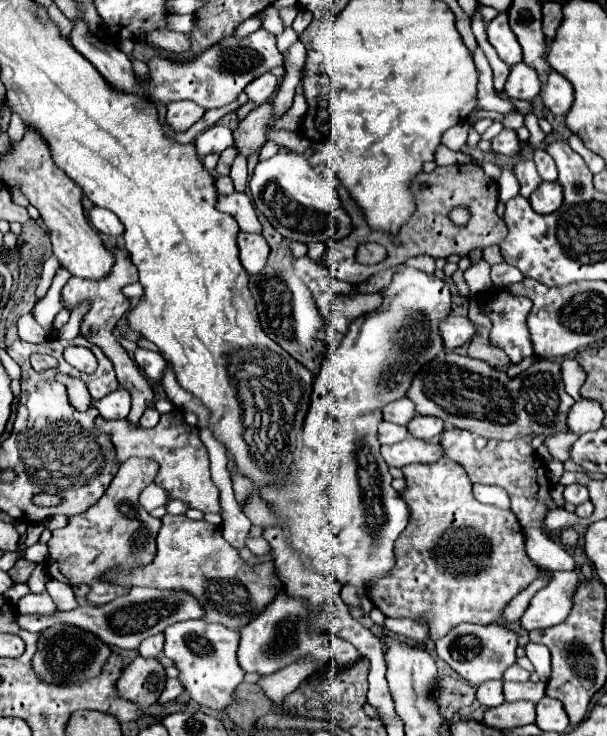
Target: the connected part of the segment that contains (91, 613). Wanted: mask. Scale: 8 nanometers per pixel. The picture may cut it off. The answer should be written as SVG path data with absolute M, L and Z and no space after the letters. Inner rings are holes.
M133 588L129 594L115 598L103 606L77 606L71 612L57 612L55 616L15 616L15 622L29 632L41 632L51 624L75 624L83 630L93 632L109 646L117 646L123 650L139 648L139 644L155 634L161 634L167 626L187 620L187 618L203 618L201 602L185 590L163 590L163 588Z

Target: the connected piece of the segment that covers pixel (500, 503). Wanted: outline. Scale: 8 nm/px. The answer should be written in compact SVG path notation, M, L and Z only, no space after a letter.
M477 484L477 486L473 486L473 492L475 492L475 498L477 498L479 502L493 504L493 506L503 508L503 510L511 510L509 496L507 496L507 492L503 492L503 488L499 488L499 486L483 486L483 484Z

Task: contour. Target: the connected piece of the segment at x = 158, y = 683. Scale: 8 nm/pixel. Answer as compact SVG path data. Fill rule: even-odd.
M137 656L117 680L117 690L119 696L147 708L149 704L159 700L161 692L165 690L165 684L167 684L167 674L161 662L157 658Z

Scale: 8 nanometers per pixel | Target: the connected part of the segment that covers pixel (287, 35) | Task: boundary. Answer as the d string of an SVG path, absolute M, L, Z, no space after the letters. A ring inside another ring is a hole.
M285 28L279 36L277 36L277 48L281 50L281 52L285 52L295 40L297 40L299 36L295 34L295 30L293 28Z

